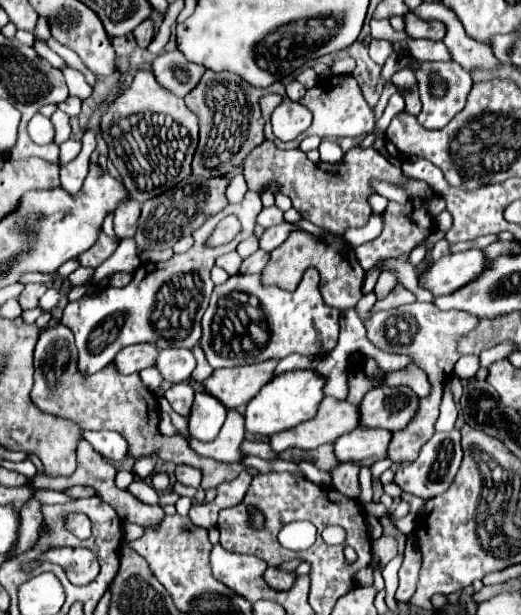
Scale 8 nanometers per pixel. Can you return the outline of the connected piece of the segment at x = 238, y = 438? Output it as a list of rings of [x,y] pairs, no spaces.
[[[228,409],[226,421],[218,433],[218,437],[210,443],[200,443],[196,439],[190,441],[190,447],[204,457],[212,457],[222,463],[242,463],[246,459],[240,445],[244,443],[244,429],[240,427],[240,419],[244,419],[238,411]]]

